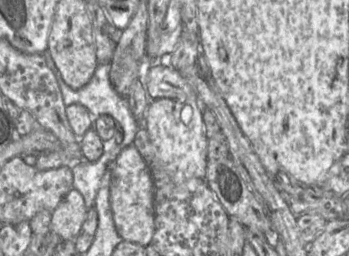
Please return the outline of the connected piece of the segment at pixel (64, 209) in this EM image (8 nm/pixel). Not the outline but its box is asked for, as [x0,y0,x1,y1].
[50,189,88,240]

